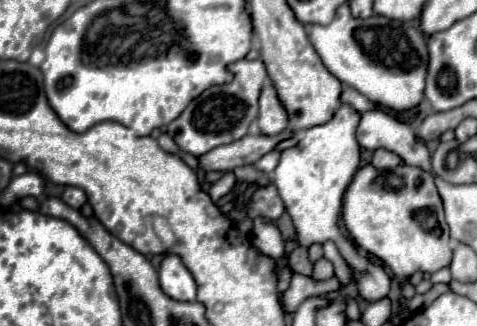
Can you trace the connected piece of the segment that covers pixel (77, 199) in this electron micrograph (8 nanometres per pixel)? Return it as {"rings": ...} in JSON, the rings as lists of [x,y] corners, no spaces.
{"rings":[[[68,186],[68,188],[64,190],[64,194],[62,194],[62,200],[64,200],[68,206],[80,210],[80,208],[86,204],[86,194],[84,194],[80,188]]]}

